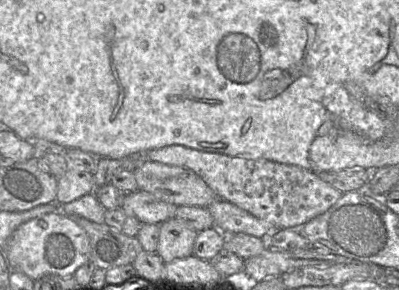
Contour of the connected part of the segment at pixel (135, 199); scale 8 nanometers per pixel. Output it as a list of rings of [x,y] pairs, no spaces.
[[[137,190],[125,193],[121,208],[137,218],[141,224],[156,223],[174,218],[177,210],[175,204],[165,202],[146,191]]]

